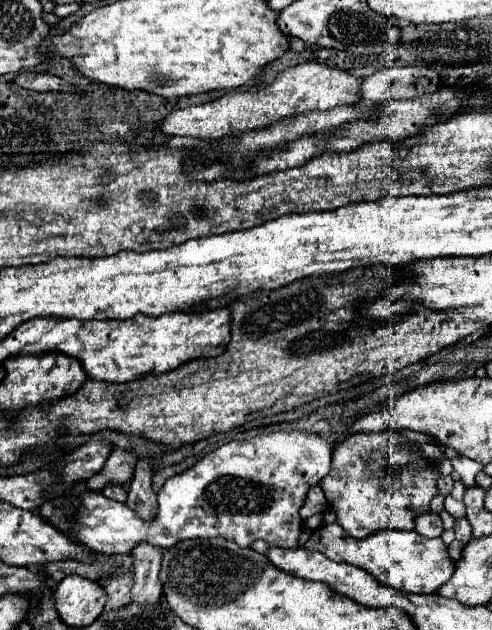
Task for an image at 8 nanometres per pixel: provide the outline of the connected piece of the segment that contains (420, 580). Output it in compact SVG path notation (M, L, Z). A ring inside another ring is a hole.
M333 522L319 526L313 536L305 542L307 550L317 550L333 562L347 562L369 572L381 584L387 584L407 594L431 594L443 586L453 574L453 562L447 554L447 546L441 538L423 538L415 530L381 530L363 540L351 538L345 530Z

